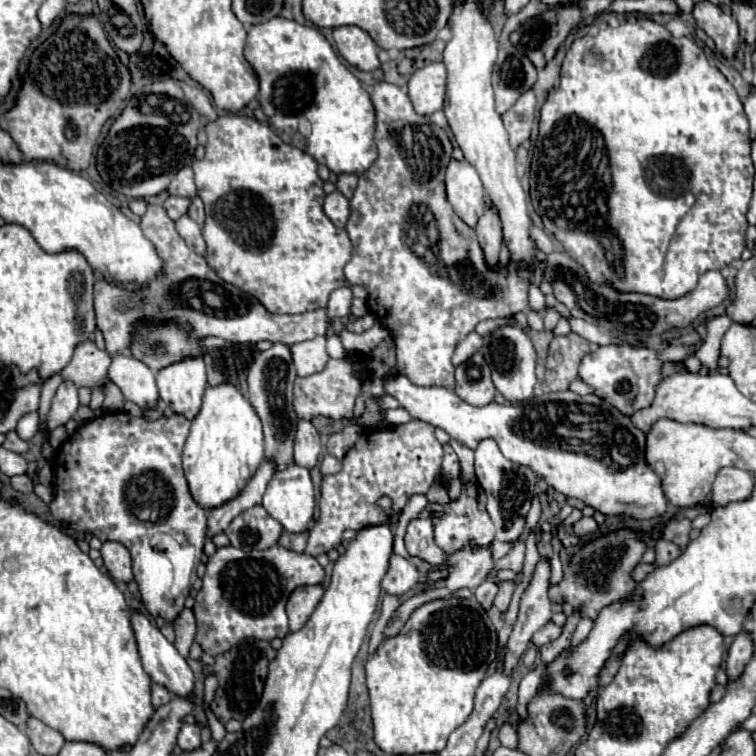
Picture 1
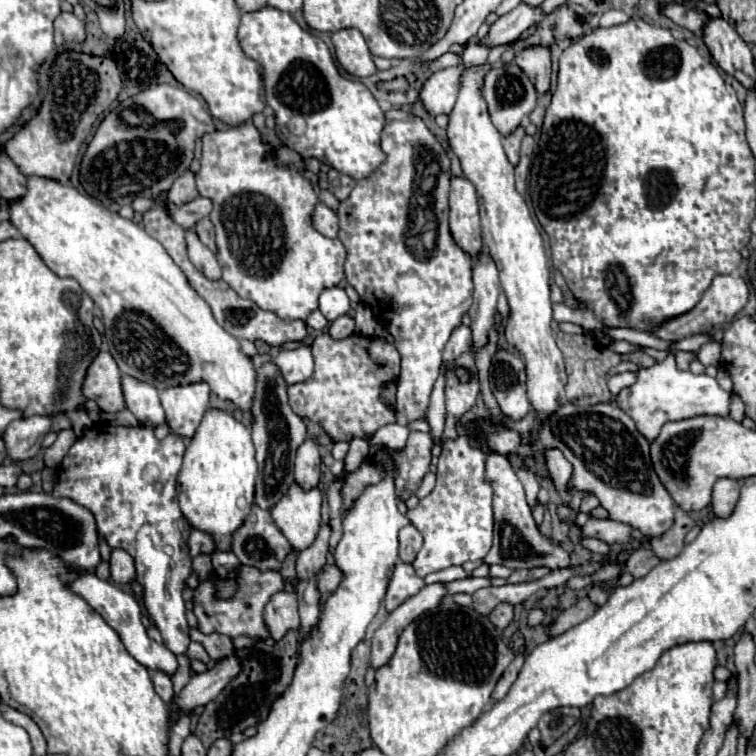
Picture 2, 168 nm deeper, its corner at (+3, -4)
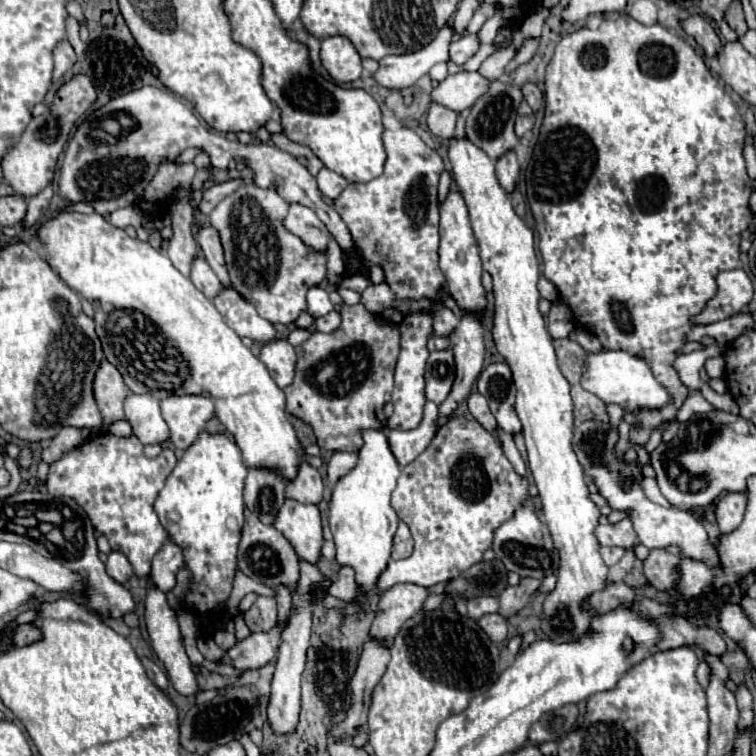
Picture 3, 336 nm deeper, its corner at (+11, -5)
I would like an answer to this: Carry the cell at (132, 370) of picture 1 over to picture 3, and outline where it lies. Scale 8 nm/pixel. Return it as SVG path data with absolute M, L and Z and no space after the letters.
M128 394L124 400L126 420L142 444L162 444L168 438L168 426L160 414L158 400L150 394Z

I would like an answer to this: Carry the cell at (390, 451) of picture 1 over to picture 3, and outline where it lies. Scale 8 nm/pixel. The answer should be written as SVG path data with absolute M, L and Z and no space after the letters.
M302 560L300 562L300 580L298 580L296 588L292 590L292 612L290 612L290 620L288 620L288 630L284 630L284 642L280 644L280 650L278 650L278 664L276 664L276 672L272 678L272 694L270 694L270 704L268 704L268 722L270 722L272 730L278 734L288 734L298 724L300 680L302 680L302 672L304 672L304 664L306 664L306 650L310 646L312 610L316 604L316 602L312 602L312 590L308 590L308 586L312 586L312 582L316 582L316 578L322 578L318 564L310 564L310 562Z

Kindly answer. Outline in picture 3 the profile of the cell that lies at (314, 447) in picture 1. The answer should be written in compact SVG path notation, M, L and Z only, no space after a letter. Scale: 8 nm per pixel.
M306 460L300 462L298 474L286 482L286 498L294 498L304 504L318 504L322 500L322 478L316 468L312 468Z

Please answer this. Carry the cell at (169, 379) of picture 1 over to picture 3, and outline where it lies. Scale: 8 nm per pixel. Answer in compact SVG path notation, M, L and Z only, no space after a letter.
M168 396L160 400L162 416L170 428L170 442L184 450L204 430L204 424L214 414L214 404L208 396Z

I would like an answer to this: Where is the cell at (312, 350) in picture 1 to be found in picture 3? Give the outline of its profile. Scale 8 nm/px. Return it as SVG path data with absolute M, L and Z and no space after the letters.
M286 340L266 342L262 346L260 360L272 374L272 380L278 388L286 388L288 384L292 384L292 378L296 374L296 352Z

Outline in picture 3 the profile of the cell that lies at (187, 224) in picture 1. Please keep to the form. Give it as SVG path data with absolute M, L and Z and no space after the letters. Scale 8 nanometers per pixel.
M196 256L196 258L192 260L190 280L192 280L192 284L194 284L200 292L204 292L204 296L210 298L210 300L212 300L212 298L218 294L218 290L222 288L220 280L216 278L216 274L212 272L212 268L208 266L208 262L206 262L202 256Z

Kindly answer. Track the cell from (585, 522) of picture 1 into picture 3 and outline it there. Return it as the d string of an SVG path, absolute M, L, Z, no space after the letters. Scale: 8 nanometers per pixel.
M624 518L616 524L598 524L596 538L602 546L620 546L620 548L628 550L636 542L636 532L632 528L632 522L628 518Z

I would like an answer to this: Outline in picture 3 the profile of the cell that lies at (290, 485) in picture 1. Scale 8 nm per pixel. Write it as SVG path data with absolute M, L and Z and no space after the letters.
M286 498L280 514L276 516L274 528L290 540L302 560L318 562L324 540L320 510L316 504L302 504Z

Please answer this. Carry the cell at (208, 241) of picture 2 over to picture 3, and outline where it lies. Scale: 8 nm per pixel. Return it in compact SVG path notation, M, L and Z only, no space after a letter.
M200 226L196 230L196 242L198 242L206 262L212 266L212 270L220 278L220 282L224 286L230 286L228 272L226 272L226 266L224 266L224 256L222 256L222 246L220 246L220 240L218 240L218 232L212 226Z

